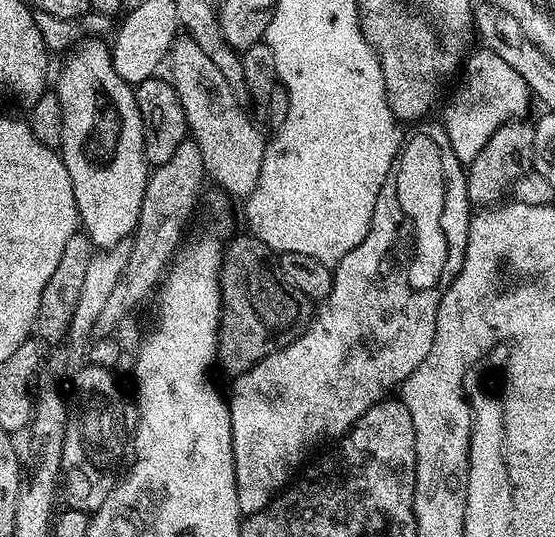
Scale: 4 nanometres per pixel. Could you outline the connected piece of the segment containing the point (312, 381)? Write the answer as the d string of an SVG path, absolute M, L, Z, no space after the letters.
M420 123L416 127L420 128L408 140L406 137L402 141L399 155L396 156L395 163L391 165L391 172L381 186L381 194L377 194L377 206L373 206L371 229L367 231L362 242L353 246L353 250L349 250L349 254L345 254L345 258L341 258L339 263L334 265L333 286L326 300L318 305L317 315L307 325L307 331L302 332L291 344L278 348L273 354L254 364L245 374L234 377L232 384L235 385L231 388L232 396L229 396L231 429L233 430L233 466L237 482L237 506L244 517L261 511L268 502L284 491L285 485L296 475L295 467L310 454L311 448L317 447L322 440L335 442L340 436L346 436L351 427L361 418L361 414L365 414L365 410L369 410L377 402L388 399L394 393L391 391L394 388L396 391L405 382L405 378L409 378L409 374L413 374L413 370L417 370L417 366L421 366L421 362L429 358L429 350L433 350L433 338L437 330L437 310L443 292L453 282L453 278L463 265L473 204L467 199L465 165L459 161L457 154L453 154L453 146L449 146L449 134L442 123L427 123Z

